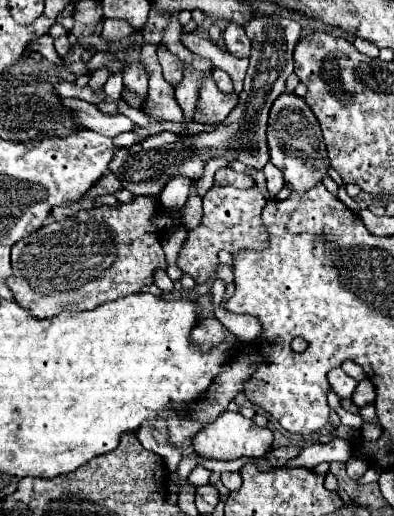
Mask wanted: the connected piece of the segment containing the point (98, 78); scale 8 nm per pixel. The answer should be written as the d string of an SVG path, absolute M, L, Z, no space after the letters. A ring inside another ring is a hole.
M102 67L92 74L89 81L89 86L94 92L99 93L103 90L104 84L106 83L109 76L109 70L106 67Z

